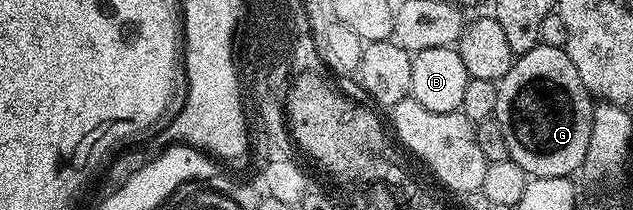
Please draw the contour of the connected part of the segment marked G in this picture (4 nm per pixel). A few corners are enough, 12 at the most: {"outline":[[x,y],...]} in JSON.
{"outline":[[535,45],[498,82],[510,160],[566,177],[594,98],[567,52]]}

